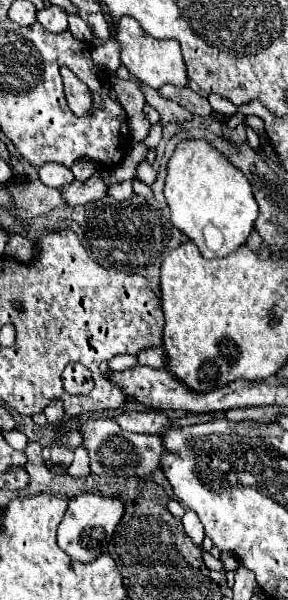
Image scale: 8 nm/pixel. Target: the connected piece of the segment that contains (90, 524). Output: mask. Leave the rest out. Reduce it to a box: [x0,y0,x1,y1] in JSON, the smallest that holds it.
[57,494,123,564]

